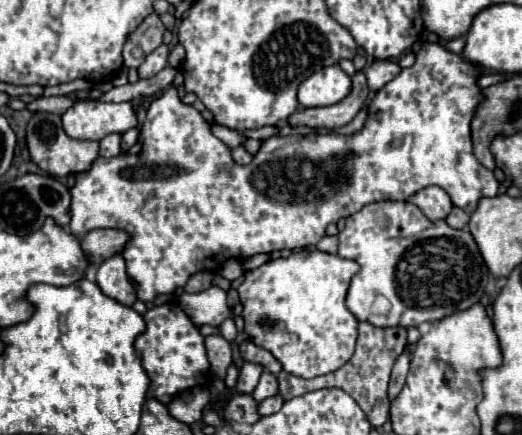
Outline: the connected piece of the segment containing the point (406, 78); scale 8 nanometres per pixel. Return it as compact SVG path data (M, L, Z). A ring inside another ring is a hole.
M425 42L417 52L415 64L403 68L399 76L376 92L368 105L368 119L361 132L353 136L315 134L315 138L271 136L247 166L235 164L231 148L211 134L203 116L193 106L183 104L171 86L157 96L147 110L141 128L143 148L138 155L99 156L87 172L75 175L75 184L70 189L69 228L75 236L83 236L95 228L127 230L131 238L121 254L127 264L127 274L137 282L139 300L153 302L159 294L171 294L183 288L193 274L203 272L203 266L209 272L219 272L229 258L315 246L331 222L347 218L377 200L407 200L431 184L441 186L457 208L471 214L479 198L495 196L499 188L493 172L477 162L471 146L469 122L481 102L481 90L475 86L477 76L477 68L467 64L461 56L451 54L441 44ZM295 158L309 160L325 172L321 188L317 186L305 192L305 182L295 182ZM153 168L157 176L147 178L145 172Z

